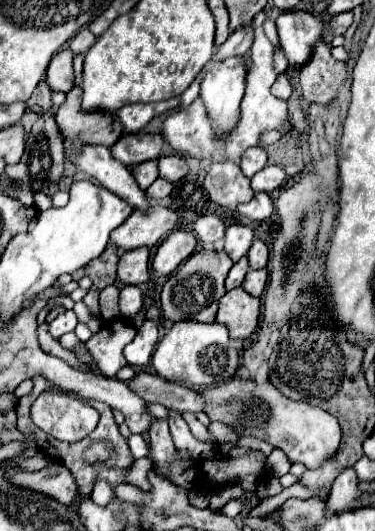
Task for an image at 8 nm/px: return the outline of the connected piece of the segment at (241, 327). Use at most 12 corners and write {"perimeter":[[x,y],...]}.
{"perimeter":[[242,287],[220,299],[216,321],[232,339],[248,339],[260,299]]}

